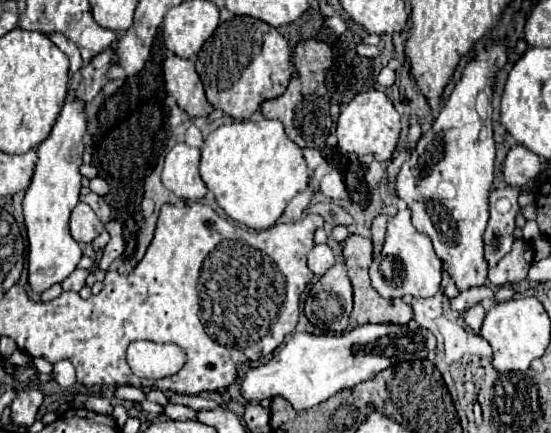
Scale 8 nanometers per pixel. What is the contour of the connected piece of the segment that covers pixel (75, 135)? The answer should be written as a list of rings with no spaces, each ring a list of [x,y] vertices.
[[[67,94],[65,106],[45,142],[39,144],[37,148],[37,166],[33,180],[25,192],[23,200],[23,214],[25,214],[25,226],[27,226],[27,236],[29,236],[29,286],[33,292],[43,292],[55,282],[63,282],[79,264],[81,260],[81,248],[73,240],[69,232],[69,214],[79,202],[79,190],[81,190],[81,172],[79,166],[83,162],[83,136],[87,132],[87,112],[85,112],[85,102],[75,98],[73,94]]]

